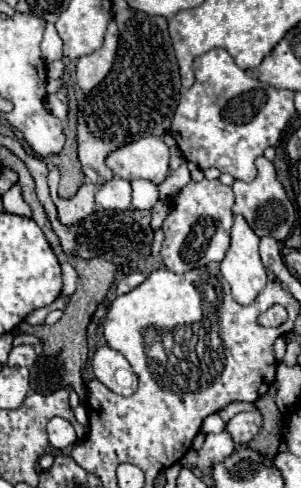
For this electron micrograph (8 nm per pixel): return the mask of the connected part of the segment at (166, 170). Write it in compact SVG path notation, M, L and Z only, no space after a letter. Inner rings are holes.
M142 137L122 149L114 151L106 159L116 177L126 181L148 179L160 185L170 175L170 153L162 137Z

